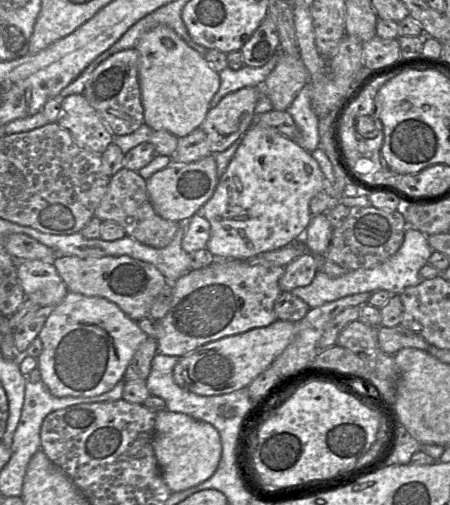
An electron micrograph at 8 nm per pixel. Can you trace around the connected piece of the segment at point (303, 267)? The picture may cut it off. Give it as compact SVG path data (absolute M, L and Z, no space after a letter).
M305 252L284 267L284 274L279 280L281 291L291 292L297 287L308 286L318 270L320 270L320 258Z

